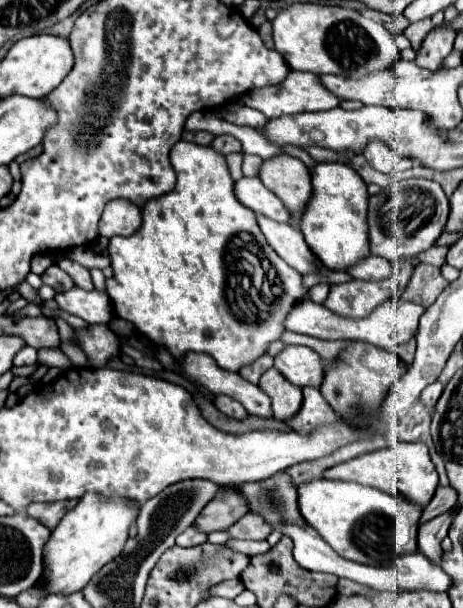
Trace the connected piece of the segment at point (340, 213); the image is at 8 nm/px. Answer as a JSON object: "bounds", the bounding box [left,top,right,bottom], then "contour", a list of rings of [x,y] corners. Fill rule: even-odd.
{"bounds":[300,163,370,271],"contour":[[[318,163],[312,171],[312,199],[306,207],[306,213],[300,219],[300,229],[306,237],[308,247],[314,255],[332,271],[346,271],[352,265],[360,263],[364,257],[370,257],[368,249],[368,191],[362,177],[344,163]]]}

